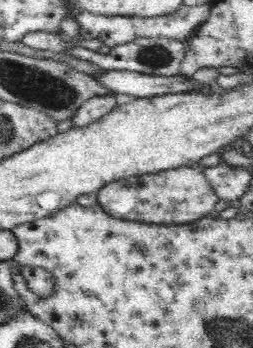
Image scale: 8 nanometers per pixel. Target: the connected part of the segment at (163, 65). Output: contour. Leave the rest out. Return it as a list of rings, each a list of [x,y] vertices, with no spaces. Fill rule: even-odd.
[[[135,38],[131,42],[120,44],[111,48],[106,55],[84,48],[79,45],[75,48],[67,48],[64,54],[81,58],[92,63],[102,70],[115,71],[125,70],[131,72],[139,72],[142,74],[153,74],[159,76],[173,76],[180,72],[181,62],[183,62],[184,54],[186,53],[187,43],[179,42],[171,38]]]

